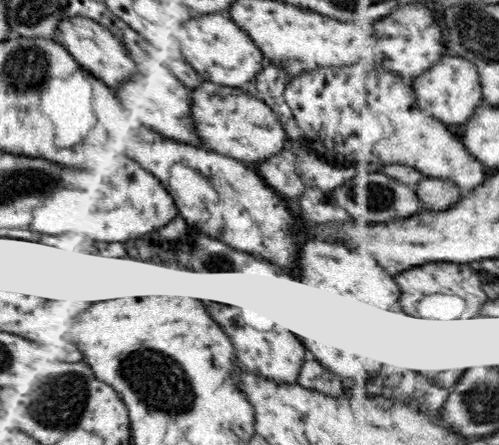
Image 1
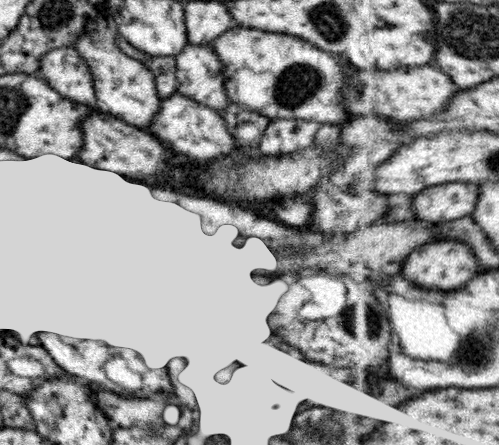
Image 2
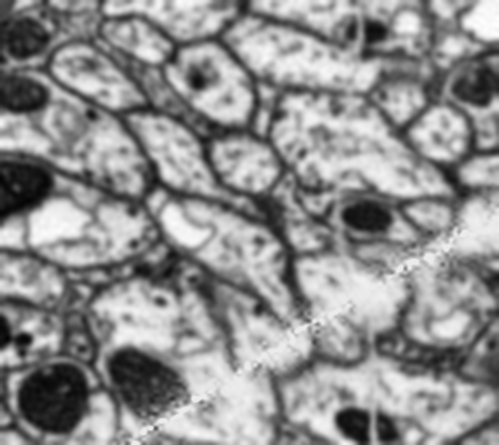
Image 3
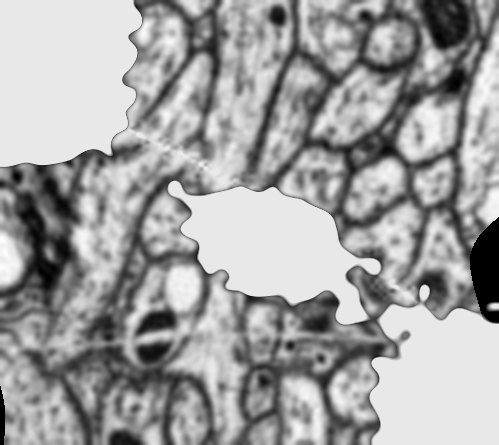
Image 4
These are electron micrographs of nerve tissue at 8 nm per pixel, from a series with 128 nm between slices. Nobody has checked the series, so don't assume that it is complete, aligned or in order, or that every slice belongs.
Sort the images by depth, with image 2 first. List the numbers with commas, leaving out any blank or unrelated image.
2, 4, 1, 3

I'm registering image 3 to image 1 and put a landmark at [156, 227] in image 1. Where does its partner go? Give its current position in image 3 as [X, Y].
[146, 259]

